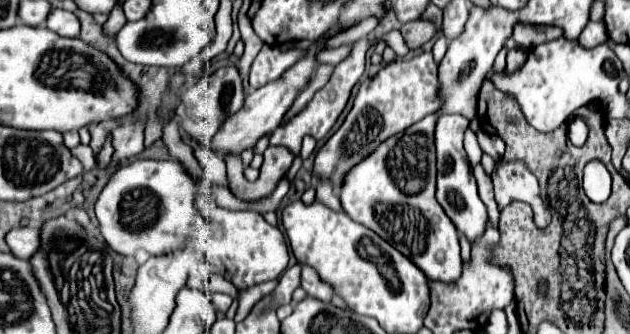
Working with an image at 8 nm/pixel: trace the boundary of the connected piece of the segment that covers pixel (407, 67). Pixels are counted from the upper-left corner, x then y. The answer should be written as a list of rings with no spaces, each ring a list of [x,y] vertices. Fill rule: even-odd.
[[[431,53],[415,55],[409,61],[387,63],[373,79],[365,81],[355,97],[353,109],[345,117],[343,125],[327,139],[327,143],[315,155],[315,177],[329,177],[335,191],[339,191],[343,173],[357,165],[367,153],[371,153],[387,137],[405,131],[411,123],[417,123],[429,113],[437,113],[443,107],[441,81],[437,75],[437,63]]]

